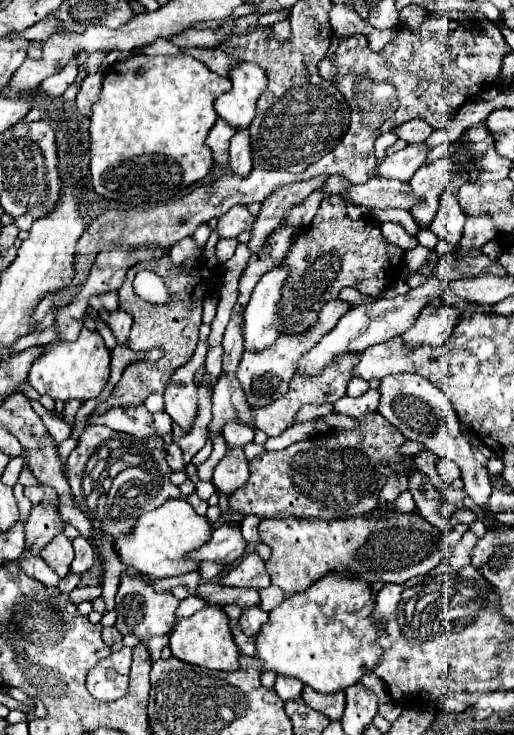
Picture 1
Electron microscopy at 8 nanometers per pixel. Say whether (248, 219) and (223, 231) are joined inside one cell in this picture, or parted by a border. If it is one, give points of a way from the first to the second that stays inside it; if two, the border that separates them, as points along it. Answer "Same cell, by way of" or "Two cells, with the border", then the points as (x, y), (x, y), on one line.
Same cell, by way of (236, 220)

